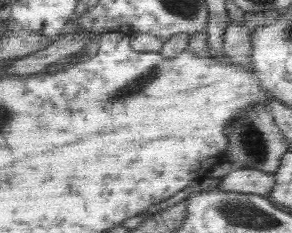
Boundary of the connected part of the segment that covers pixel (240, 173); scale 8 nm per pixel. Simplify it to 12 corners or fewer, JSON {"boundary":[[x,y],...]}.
{"boundary":[[235,169],[216,189],[264,195],[274,175]]}

